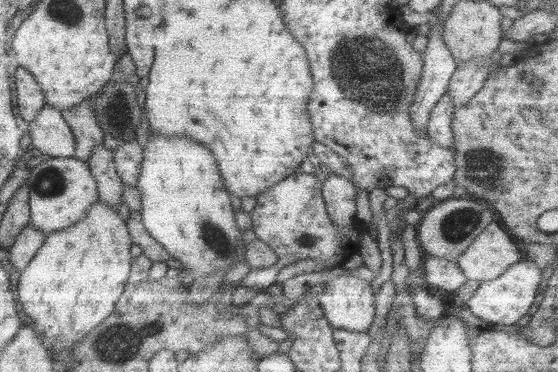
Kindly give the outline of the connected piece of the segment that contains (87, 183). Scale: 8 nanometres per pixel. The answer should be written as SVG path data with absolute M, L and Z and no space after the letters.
M47 158L29 170L27 181L28 224L43 235L63 230L83 218L91 204L97 202L95 180L81 160Z

